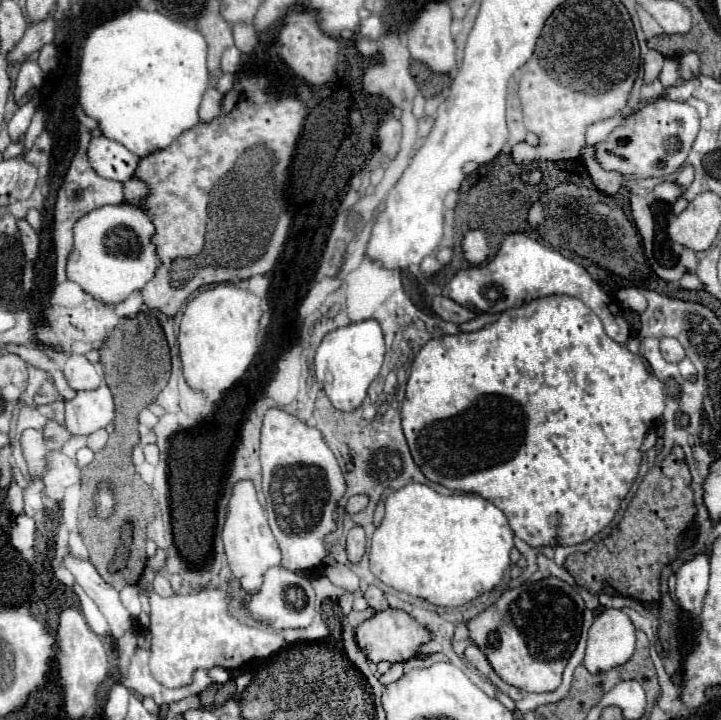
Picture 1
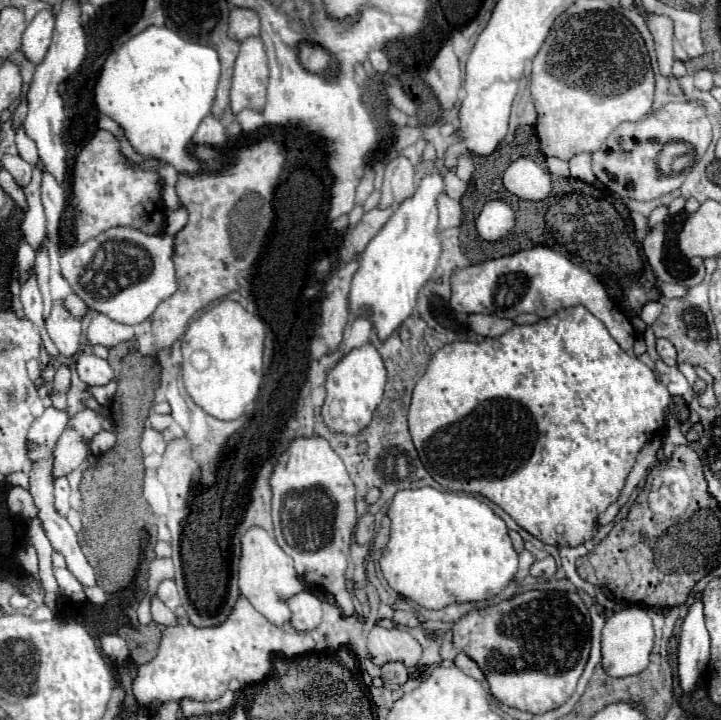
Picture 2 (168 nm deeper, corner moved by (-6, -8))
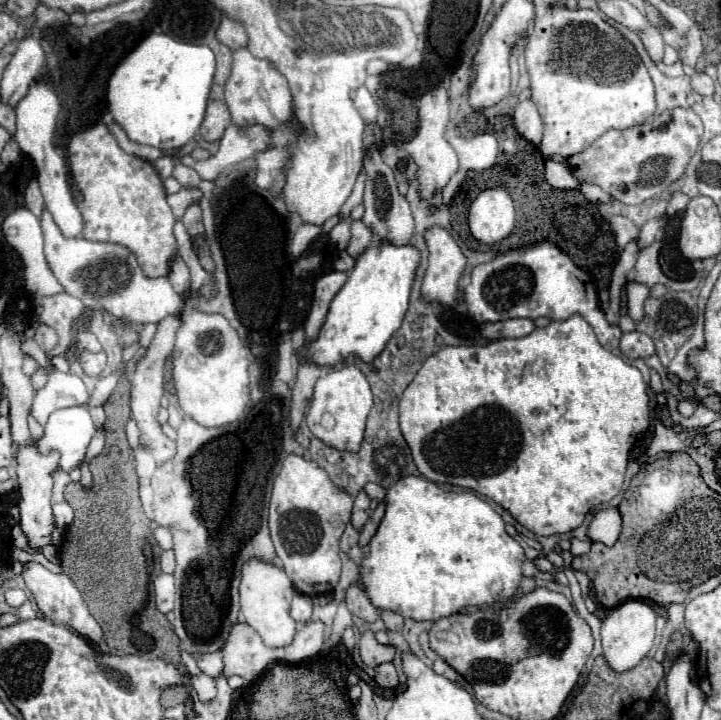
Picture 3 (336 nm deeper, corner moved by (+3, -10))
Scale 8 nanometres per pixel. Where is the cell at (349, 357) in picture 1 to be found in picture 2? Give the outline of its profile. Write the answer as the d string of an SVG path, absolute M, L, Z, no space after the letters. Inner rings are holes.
M366 342L364 346L352 350L346 354L330 372L326 378L326 400L322 406L322 420L332 432L340 434L360 434L372 420L374 410L382 402L386 384L386 368L376 352L376 348Z

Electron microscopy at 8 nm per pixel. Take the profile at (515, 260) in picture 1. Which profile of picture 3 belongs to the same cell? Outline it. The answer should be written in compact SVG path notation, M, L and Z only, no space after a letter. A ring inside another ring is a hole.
M549 242L533 244L521 250L511 250L485 264L479 264L471 272L467 290L463 288L463 304L467 304L467 314L477 322L497 322L509 318L539 318L547 316L551 320L565 320L571 314L581 314L597 334L603 348L615 350L621 340L619 326L605 320L599 308L597 292L591 276L577 268L571 258Z

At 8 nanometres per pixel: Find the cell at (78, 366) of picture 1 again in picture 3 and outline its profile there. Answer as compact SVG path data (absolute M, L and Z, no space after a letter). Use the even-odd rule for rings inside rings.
M81 352L79 356L79 362L83 366L83 372L87 376L99 376L103 374L105 370L105 352L99 352L99 354L93 354L93 352Z

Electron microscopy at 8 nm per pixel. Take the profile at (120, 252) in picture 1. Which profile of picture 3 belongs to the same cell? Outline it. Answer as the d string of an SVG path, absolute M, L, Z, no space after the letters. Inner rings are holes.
M43 210L41 214L41 228L45 236L45 258L49 262L51 272L55 274L63 290L79 298L87 308L107 312L123 322L135 324L159 322L163 316L179 314L183 310L183 298L173 290L169 278L145 276L135 254L129 248L109 242L65 238L47 210ZM97 264L103 264L103 280L95 280L91 274L87 276L87 270L93 270L93 266Z

